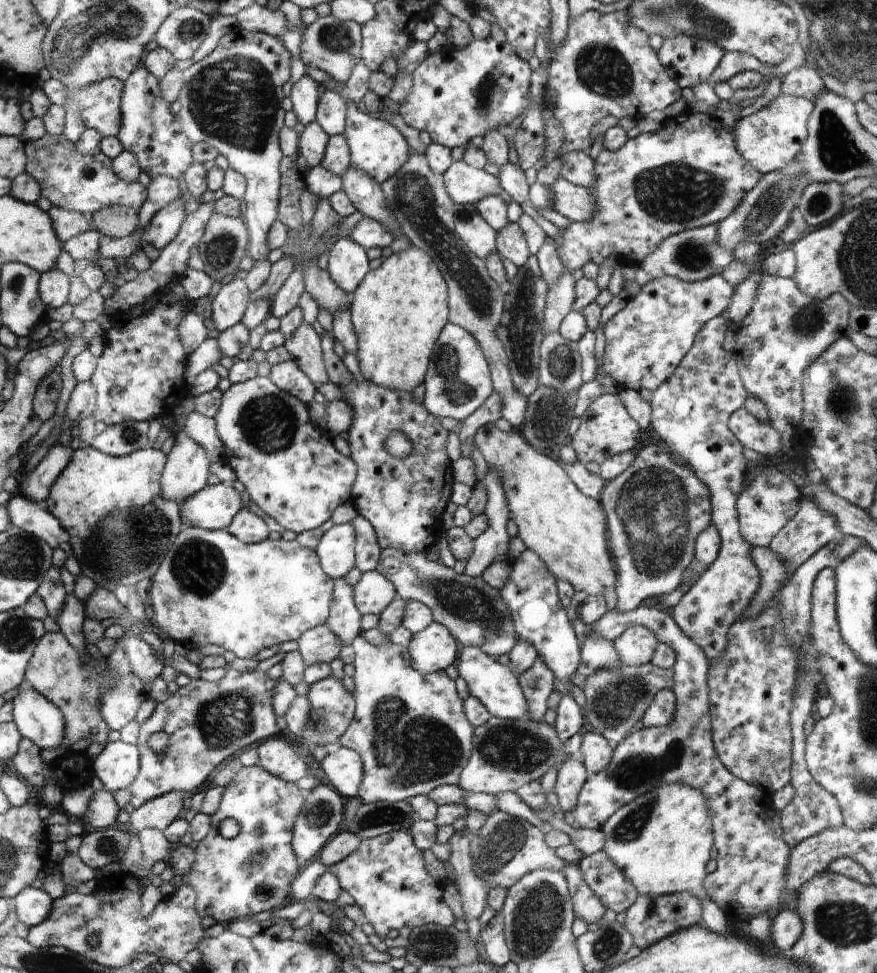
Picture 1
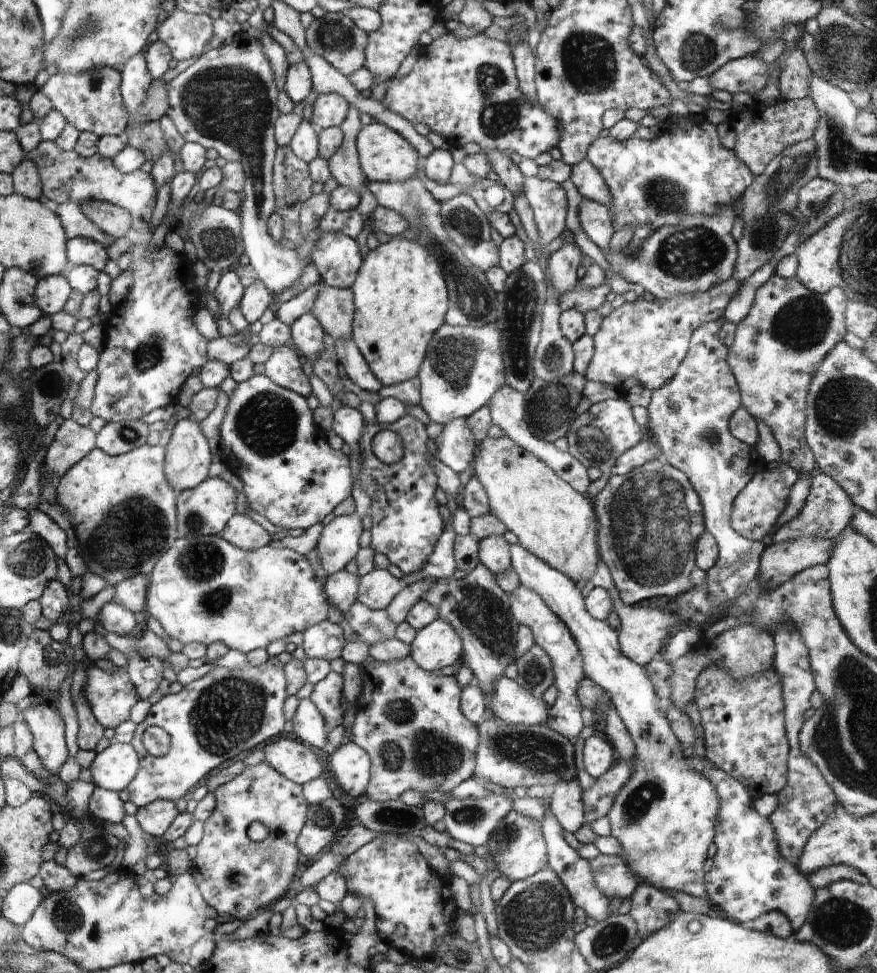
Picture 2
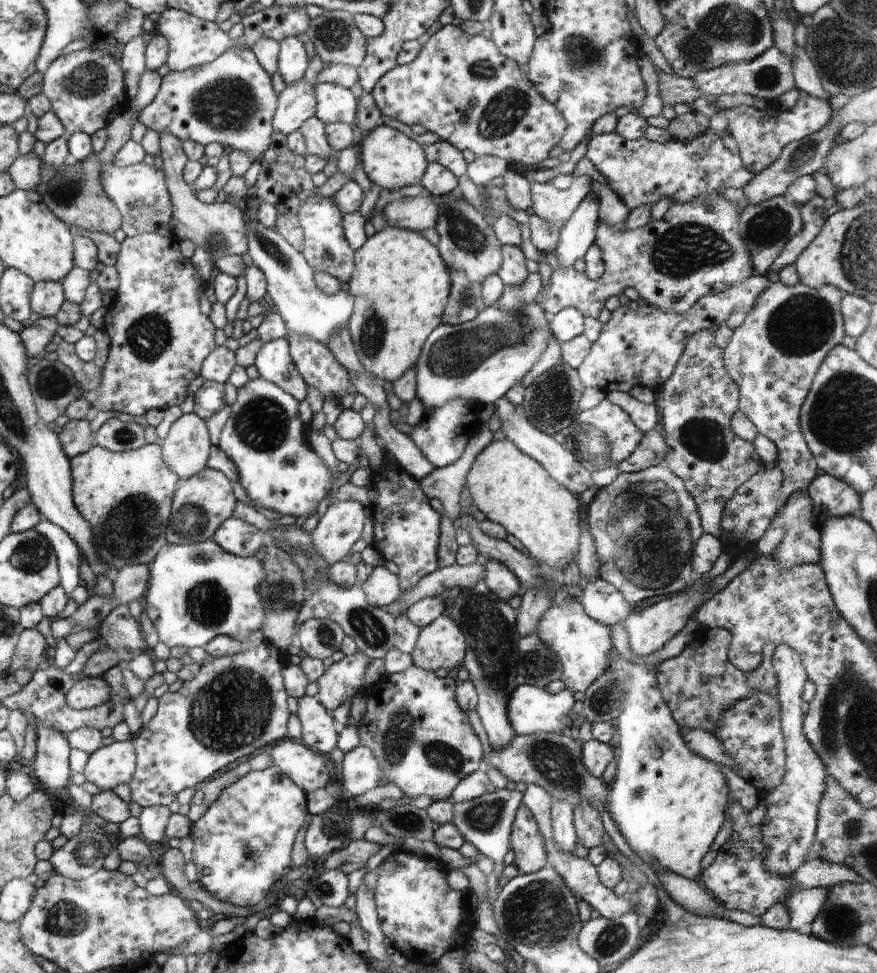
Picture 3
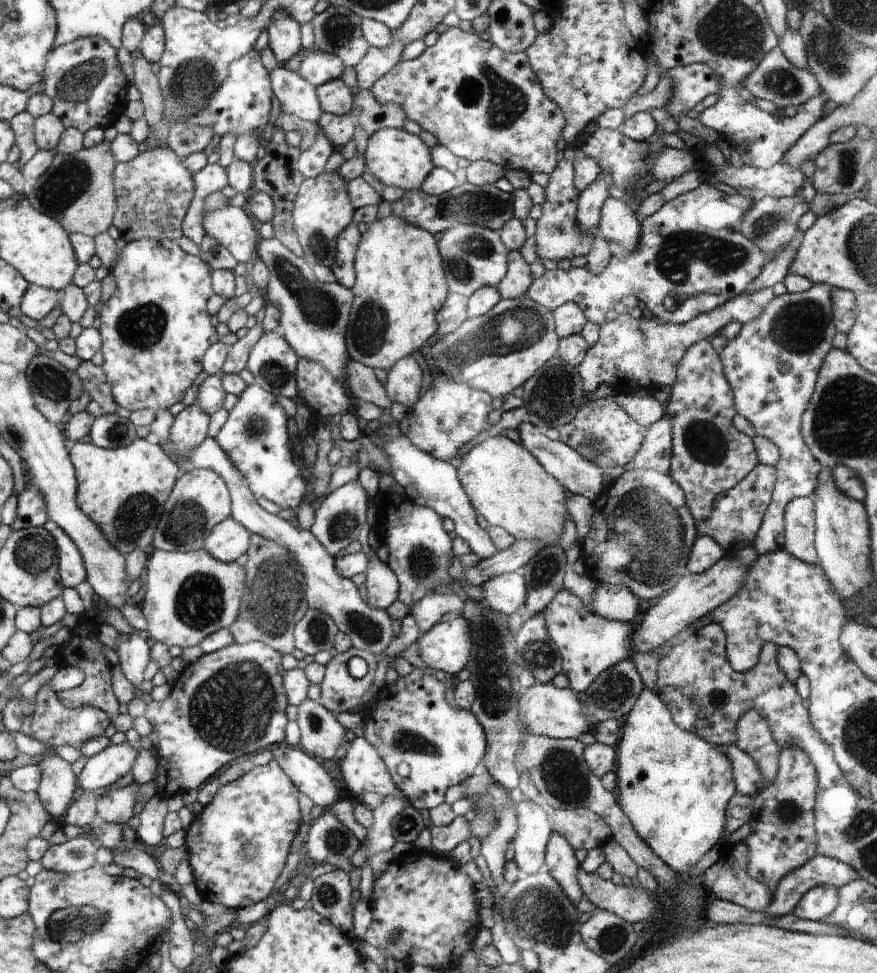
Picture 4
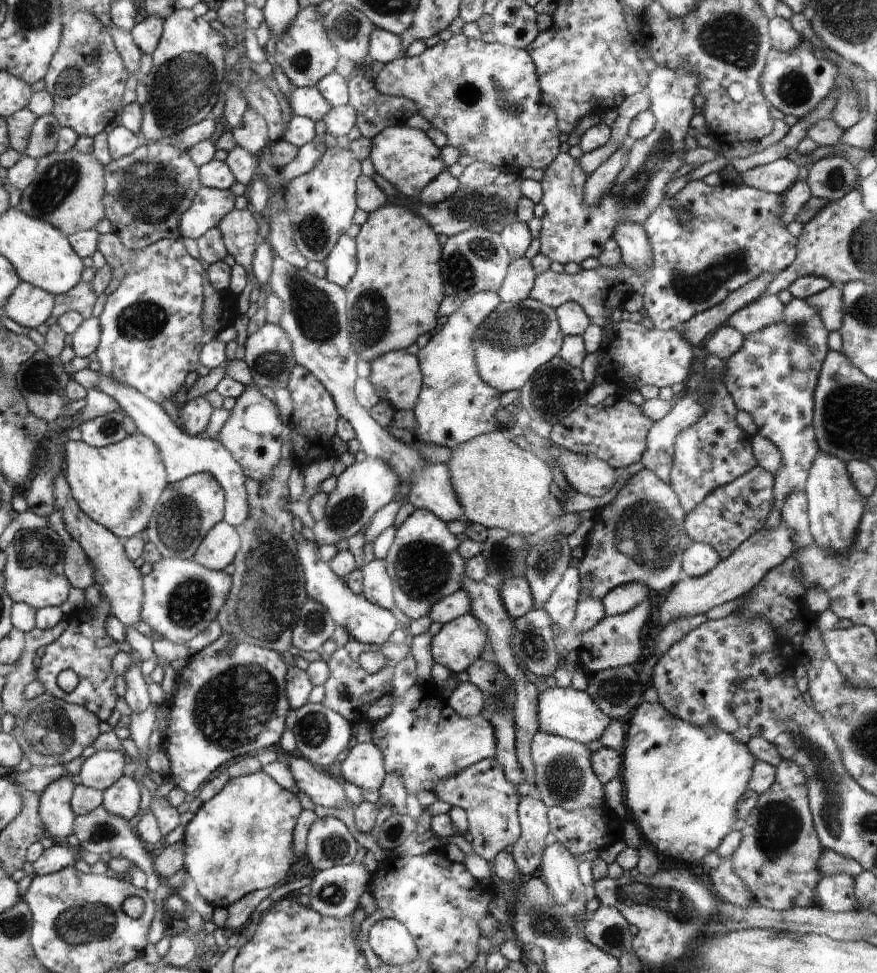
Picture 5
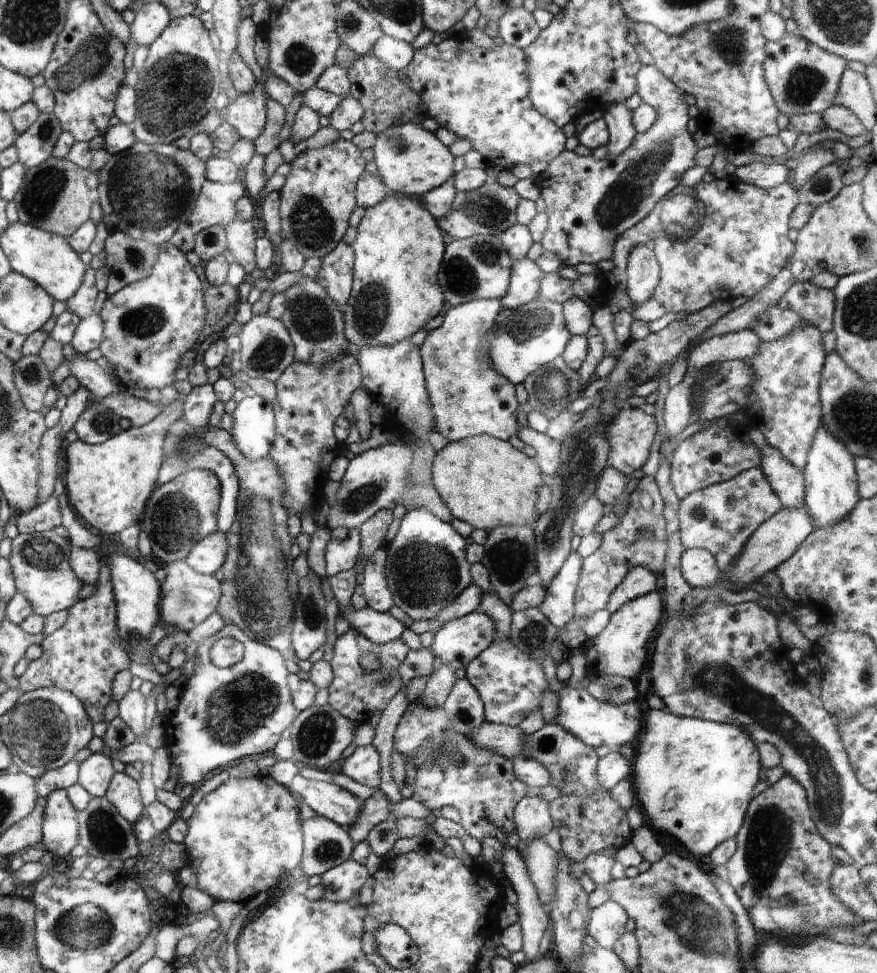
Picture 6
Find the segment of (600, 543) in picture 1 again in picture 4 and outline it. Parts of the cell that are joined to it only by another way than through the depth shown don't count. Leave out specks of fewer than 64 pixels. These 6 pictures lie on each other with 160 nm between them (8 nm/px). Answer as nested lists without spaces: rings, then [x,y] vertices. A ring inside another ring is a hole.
[[[494,436],[476,444],[456,464],[458,481],[475,513],[482,515],[489,526],[504,528],[515,540],[543,540],[551,543],[549,539],[557,534],[562,535],[566,506],[558,506],[558,502],[564,502],[564,488],[521,443],[517,444],[506,436]]]

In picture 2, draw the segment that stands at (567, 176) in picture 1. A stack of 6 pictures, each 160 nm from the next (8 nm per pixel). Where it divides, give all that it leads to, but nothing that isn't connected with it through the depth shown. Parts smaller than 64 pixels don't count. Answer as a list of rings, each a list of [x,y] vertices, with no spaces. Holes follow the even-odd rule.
[[[586,158],[577,165],[572,165],[570,180],[585,198],[602,206],[611,212],[611,194],[598,169]]]

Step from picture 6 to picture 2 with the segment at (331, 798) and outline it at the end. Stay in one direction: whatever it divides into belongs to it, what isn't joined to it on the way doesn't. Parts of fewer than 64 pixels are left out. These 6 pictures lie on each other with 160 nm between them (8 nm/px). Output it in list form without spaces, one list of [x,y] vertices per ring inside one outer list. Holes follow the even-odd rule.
[[[287,737],[275,739],[260,748],[264,751],[265,760],[287,779],[302,786],[320,776],[320,760],[302,741]]]

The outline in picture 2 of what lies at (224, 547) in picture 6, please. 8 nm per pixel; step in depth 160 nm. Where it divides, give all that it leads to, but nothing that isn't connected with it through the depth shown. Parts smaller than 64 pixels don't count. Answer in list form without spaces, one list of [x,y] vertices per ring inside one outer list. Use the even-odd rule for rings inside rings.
[[[242,513],[234,514],[218,535],[242,550],[261,549],[270,542],[268,532],[250,516]]]

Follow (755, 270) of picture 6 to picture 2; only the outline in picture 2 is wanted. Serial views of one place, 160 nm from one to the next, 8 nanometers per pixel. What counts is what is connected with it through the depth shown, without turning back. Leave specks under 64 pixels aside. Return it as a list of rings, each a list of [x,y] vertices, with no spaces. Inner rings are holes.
[[[584,199],[578,207],[578,216],[580,224],[588,238],[592,240],[596,246],[604,253],[607,261],[612,265],[612,273],[620,275],[624,280],[633,284],[641,284],[645,292],[652,293],[659,299],[667,301],[673,298],[690,297],[696,292],[702,292],[714,288],[714,286],[722,284],[729,280],[736,270],[737,258],[740,254],[740,248],[737,246],[736,240],[732,237],[732,224],[737,218],[736,211],[732,207],[725,207],[715,215],[698,215],[686,216],[675,225],[664,225],[661,229],[652,232],[642,243],[636,255],[633,258],[626,258],[623,252],[618,253],[612,248],[612,238],[616,234],[613,229],[613,220],[605,206],[597,202]],[[582,282],[576,284],[574,290],[570,290],[560,299],[561,310],[576,309],[582,314],[588,311],[596,311],[606,301],[606,295],[611,291],[609,283],[601,284],[596,288],[588,288]]]

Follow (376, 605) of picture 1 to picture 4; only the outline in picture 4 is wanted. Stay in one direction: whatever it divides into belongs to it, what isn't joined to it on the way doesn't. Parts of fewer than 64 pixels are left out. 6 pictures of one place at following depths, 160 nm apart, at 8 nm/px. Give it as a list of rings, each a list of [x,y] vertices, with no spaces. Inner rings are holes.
[[[378,556],[370,558],[363,587],[365,599],[370,607],[386,609],[400,597],[400,584],[397,575]]]

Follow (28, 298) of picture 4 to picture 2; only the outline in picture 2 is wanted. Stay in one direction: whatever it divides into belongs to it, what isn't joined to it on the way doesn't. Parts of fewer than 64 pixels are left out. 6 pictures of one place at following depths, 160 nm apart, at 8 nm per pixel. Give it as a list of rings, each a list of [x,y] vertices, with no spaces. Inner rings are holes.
[[[63,275],[44,277],[38,281],[36,303],[46,315],[52,316],[65,308],[73,289]]]

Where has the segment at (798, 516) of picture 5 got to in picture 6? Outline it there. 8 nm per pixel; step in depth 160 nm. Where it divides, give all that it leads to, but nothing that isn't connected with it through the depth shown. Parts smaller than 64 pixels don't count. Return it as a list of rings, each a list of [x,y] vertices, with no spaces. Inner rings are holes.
[[[758,428],[750,429],[749,437],[760,448],[760,468],[768,477],[769,485],[781,499],[782,508],[795,509],[805,506],[805,478],[784,455],[765,442]]]

